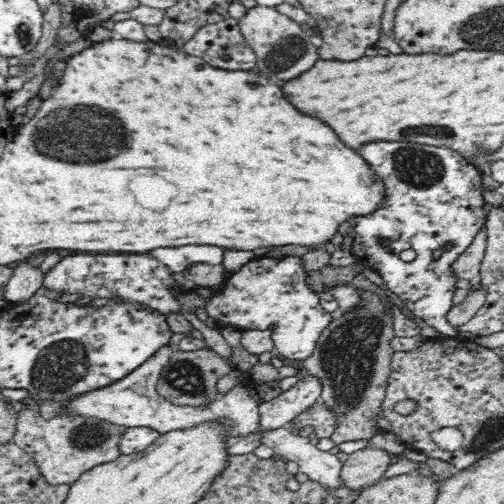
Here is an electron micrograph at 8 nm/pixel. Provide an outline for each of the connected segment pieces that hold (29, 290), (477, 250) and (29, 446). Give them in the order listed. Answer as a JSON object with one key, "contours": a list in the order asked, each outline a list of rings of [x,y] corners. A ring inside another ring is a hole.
{"contours":[[[[20,262],[12,270],[10,280],[2,286],[5,301],[21,302],[28,299],[36,290],[43,288],[45,276],[38,266],[30,266],[27,262]]],[[[480,231],[473,240],[473,243],[452,262],[451,270],[454,277],[459,280],[468,280],[473,286],[469,293],[481,287],[480,275],[481,262],[486,250],[487,234]]],[[[27,409],[17,414],[12,441],[32,457],[46,484],[70,485],[87,470],[122,456],[120,442],[126,429],[127,426],[82,415],[58,415],[46,420],[38,411]]]]}

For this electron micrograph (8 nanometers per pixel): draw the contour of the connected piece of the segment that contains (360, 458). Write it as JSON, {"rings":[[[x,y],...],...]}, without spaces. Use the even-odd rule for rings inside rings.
{"rings":[[[374,445],[366,446],[364,449],[358,449],[349,454],[342,467],[345,487],[351,491],[357,491],[373,485],[382,478],[388,466],[395,459],[392,454],[376,448]]]}

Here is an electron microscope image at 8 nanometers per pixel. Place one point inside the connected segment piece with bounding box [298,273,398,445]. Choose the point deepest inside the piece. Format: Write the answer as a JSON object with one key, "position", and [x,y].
{"position":[352,361]}

